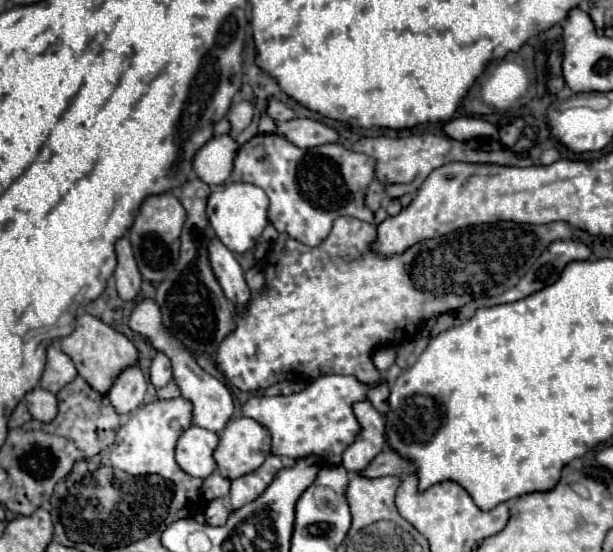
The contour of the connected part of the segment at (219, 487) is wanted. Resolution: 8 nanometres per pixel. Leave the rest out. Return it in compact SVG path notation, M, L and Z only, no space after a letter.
M213 472L209 478L203 480L203 496L205 496L207 502L217 500L217 498L227 498L229 486L231 486L231 480L227 480L219 472Z

